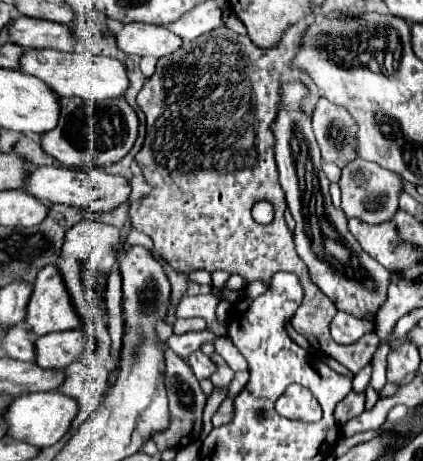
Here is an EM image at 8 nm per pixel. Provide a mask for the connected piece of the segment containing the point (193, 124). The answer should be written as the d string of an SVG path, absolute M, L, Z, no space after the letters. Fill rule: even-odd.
M307 16L305 20L301 20L301 22L297 22L295 26L291 26L291 30L287 28L287 30L283 32L281 40L279 40L275 46L271 46L271 48L261 48L261 46L257 46L249 36L239 36L239 34L235 34L233 30L229 30L227 26L219 26L219 28L215 28L215 30L211 30L211 32L207 32L207 34L195 38L195 40L189 44L189 48L183 46L183 48L175 50L175 54L169 54L169 56L159 58L157 68L155 68L155 74L145 82L145 86L141 88L141 92L139 92L139 96L137 96L137 104L139 104L139 108L143 110L143 114L147 116L147 136L145 136L143 148L141 148L139 154L135 156L135 162L139 164L141 174L143 174L143 178L145 178L145 184L149 184L151 190L149 190L149 194L145 194L143 198L139 198L139 200L135 200L135 202L129 204L129 218L131 218L131 226L133 226L135 230L147 230L147 234L155 240L155 252L157 252L173 270L181 270L181 272L191 272L191 270L197 270L197 268L203 268L203 270L207 270L207 272L225 270L225 272L229 272L229 274L239 274L239 276L243 276L247 284L255 282L255 280L265 280L265 282L269 282L273 274L279 272L279 270L283 270L283 272L293 272L293 274L299 278L299 282L301 282L301 286L303 286L303 292L305 292L303 302L299 304L295 316L291 318L293 328L295 328L301 336L305 336L305 338L309 340L309 344L311 344L313 350L323 352L323 354L327 354L327 356L339 360L339 362L341 362L343 366L347 366L353 374L357 374L363 366L367 366L367 364L371 362L371 354L375 354L375 350L377 350L377 346L379 346L379 340L377 340L375 336L369 334L369 336L363 336L359 342L341 346L341 344L337 344L337 342L331 338L331 334L329 334L329 322L333 320L337 308L335 308L335 302L331 302L331 298L327 298L327 296L307 278L307 266L303 266L301 258L299 258L297 252L295 252L293 232L287 228L287 224L285 224L285 220L283 220L283 212L285 212L287 204L285 204L285 194L283 194L283 190L281 190L281 186L279 186L279 174L277 174L277 164L275 164L275 136L273 136L271 126L273 126L273 122L277 120L277 114L279 114L281 86L283 86L285 82L301 82L301 84L309 90L309 94L307 94L307 96L303 98L303 102L301 102L301 110L303 110L307 116L311 116L311 100L317 100L317 98L321 96L319 88L307 78L307 74L303 74L301 70L293 70L293 68L289 66L291 58L295 56L295 50L297 50L299 44L301 44L301 32L305 32L305 28L307 28L311 22L315 22L315 16ZM257 200L269 200L269 202L273 202L273 206L275 206L275 220L273 220L271 224L265 224L265 226L263 226L263 224L257 224L257 222L251 218L251 206L253 206Z

